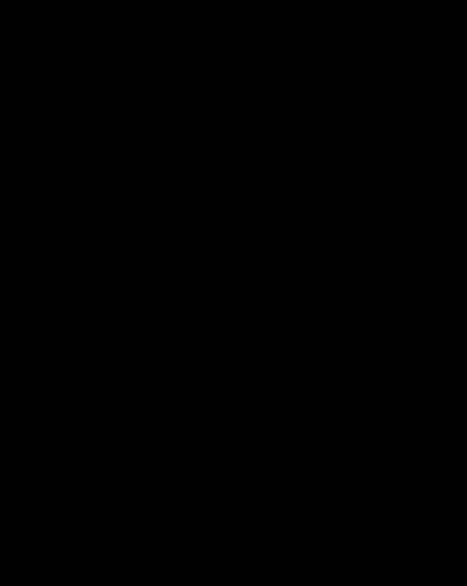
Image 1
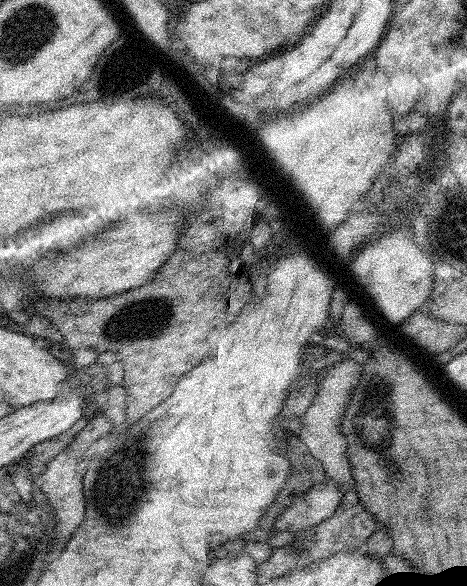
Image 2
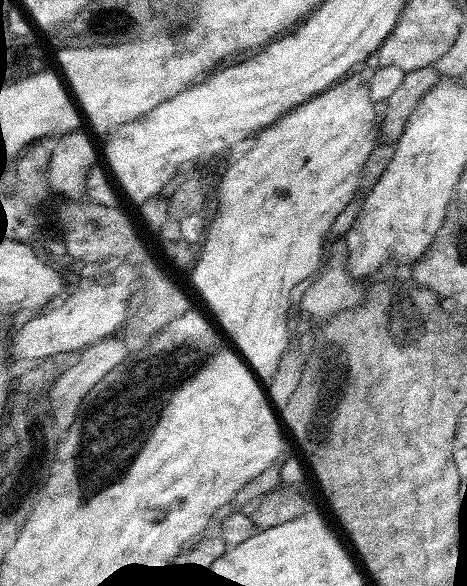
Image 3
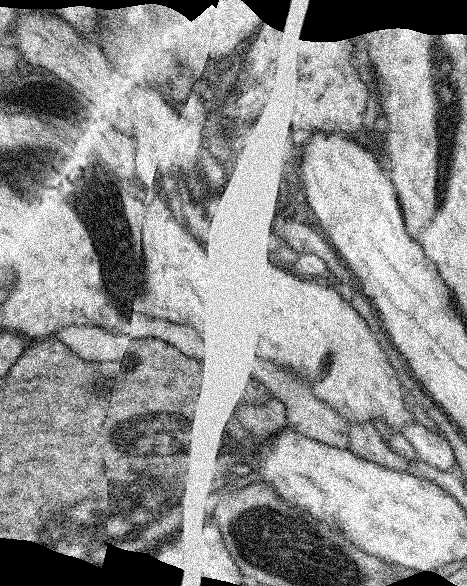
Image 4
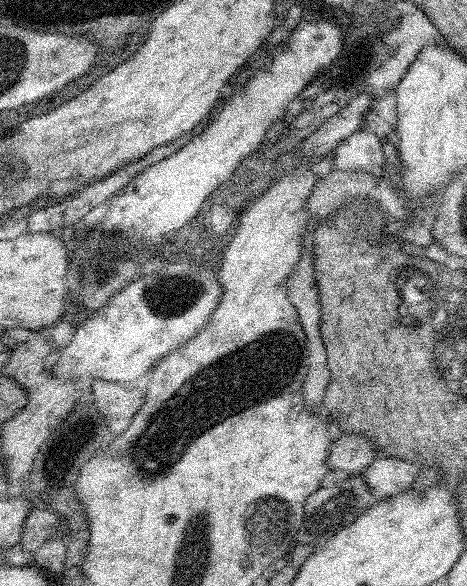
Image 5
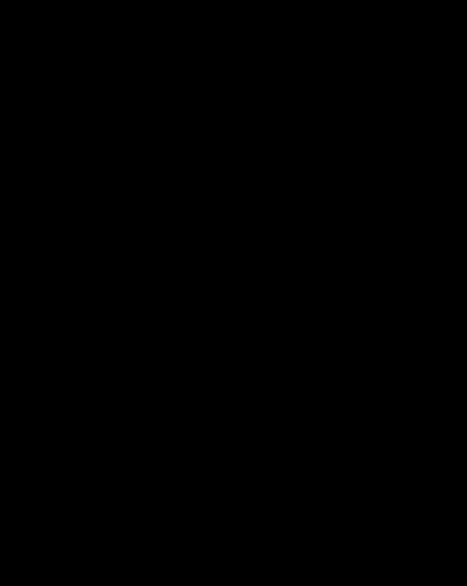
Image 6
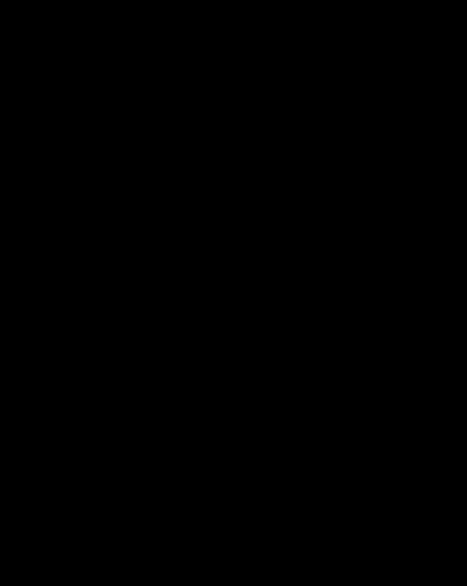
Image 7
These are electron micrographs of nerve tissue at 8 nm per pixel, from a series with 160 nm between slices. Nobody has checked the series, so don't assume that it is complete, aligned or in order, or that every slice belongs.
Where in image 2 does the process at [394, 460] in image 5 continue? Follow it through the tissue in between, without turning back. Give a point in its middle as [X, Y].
[351, 529]

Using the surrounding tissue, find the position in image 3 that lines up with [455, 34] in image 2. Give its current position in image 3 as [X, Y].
[460, 33]

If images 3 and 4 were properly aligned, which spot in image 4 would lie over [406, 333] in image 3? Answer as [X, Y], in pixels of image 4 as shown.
[131, 438]

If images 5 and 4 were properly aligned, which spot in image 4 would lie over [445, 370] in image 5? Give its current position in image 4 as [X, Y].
[86, 499]

